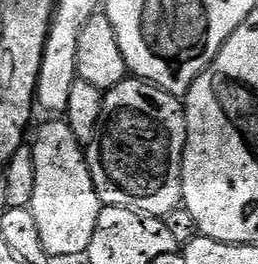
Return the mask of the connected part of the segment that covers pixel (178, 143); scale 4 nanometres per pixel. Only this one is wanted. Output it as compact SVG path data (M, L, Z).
M128 79L117 83L117 87L106 90L103 95L103 114L99 120L99 131L95 140L86 146L87 166L93 175L93 183L97 187L97 195L104 205L116 205L132 209L138 213L148 213L150 217L166 218L168 213L183 205L183 152L187 146L187 115L185 105L180 98L174 97L172 93L166 93L164 89L158 89L156 85L142 79Z

